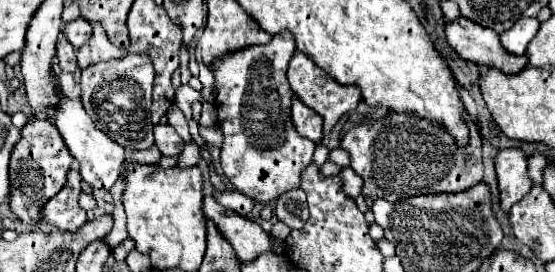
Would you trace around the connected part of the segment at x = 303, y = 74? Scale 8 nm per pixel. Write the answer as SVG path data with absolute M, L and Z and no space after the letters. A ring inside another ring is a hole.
M296 51L294 57L290 59L290 65L288 65L288 83L290 83L290 89L294 91L294 95L306 105L310 107L312 111L316 111L322 119L324 119L324 129L330 131L342 115L350 113L356 109L356 105L360 103L360 91L354 89L354 85L350 87L342 87L342 85L336 85L336 81L332 77L328 77L310 57L306 57L304 53Z

